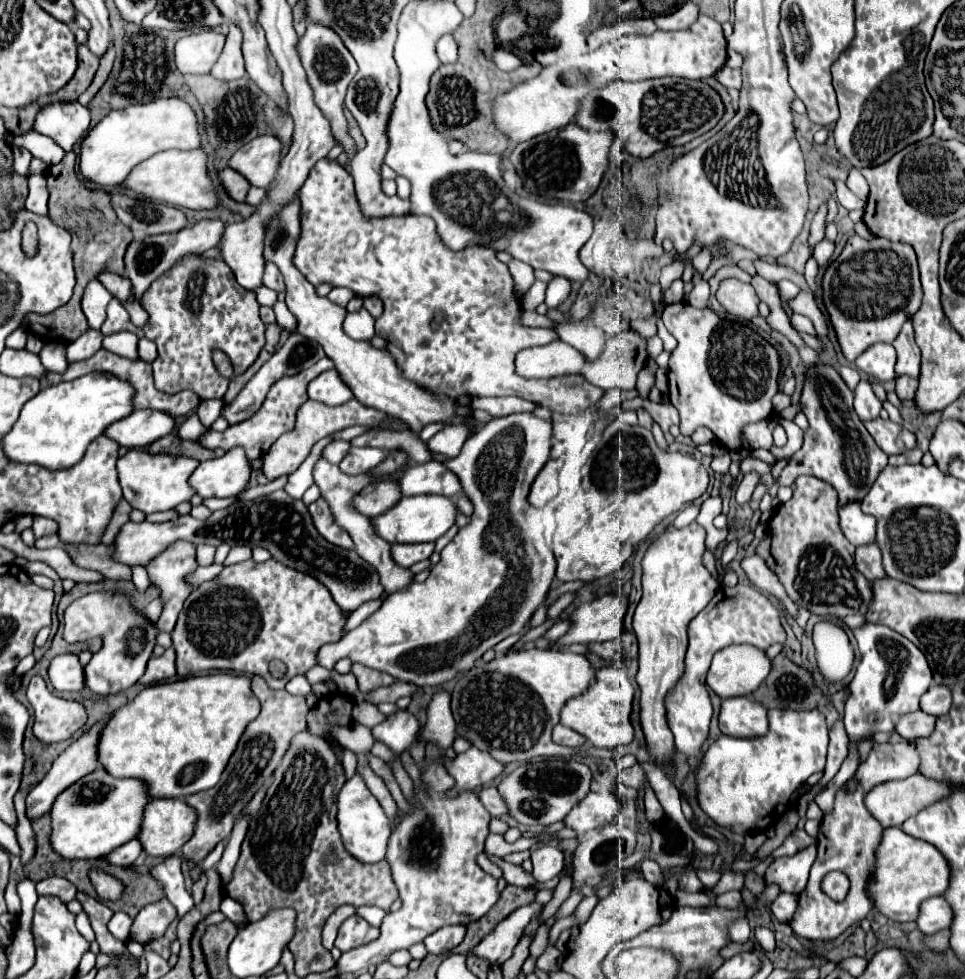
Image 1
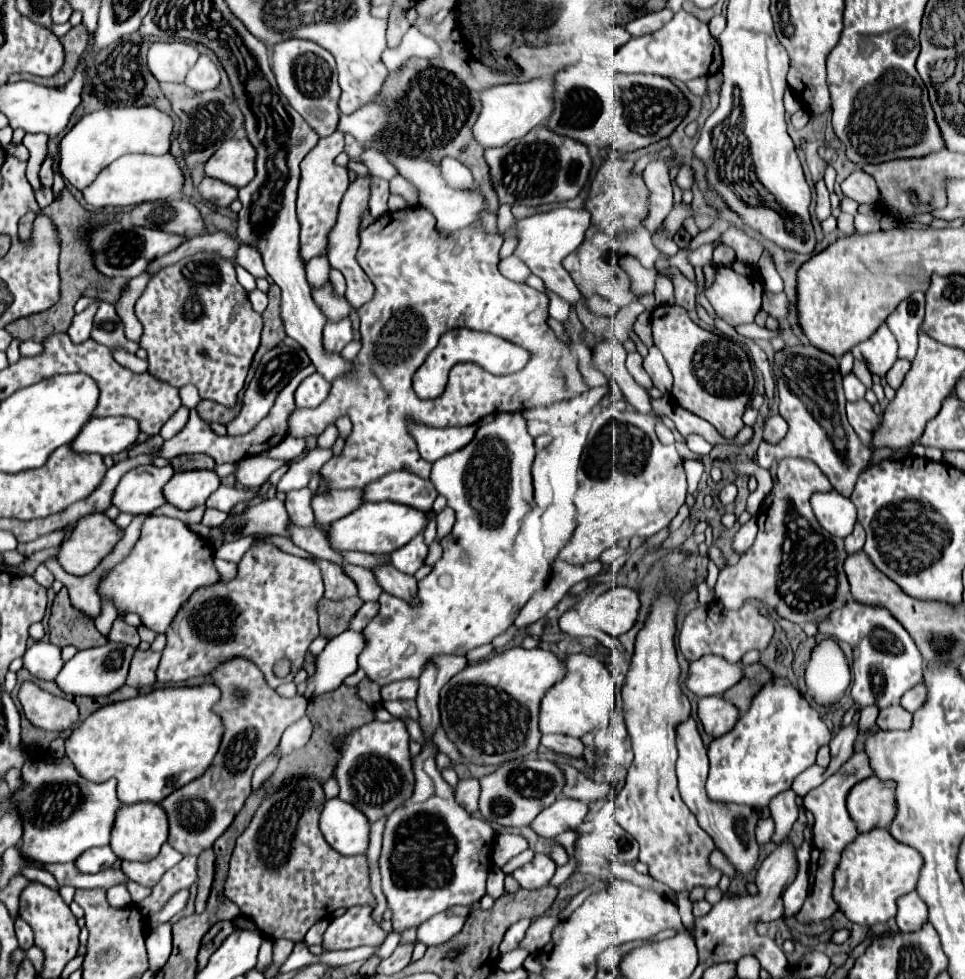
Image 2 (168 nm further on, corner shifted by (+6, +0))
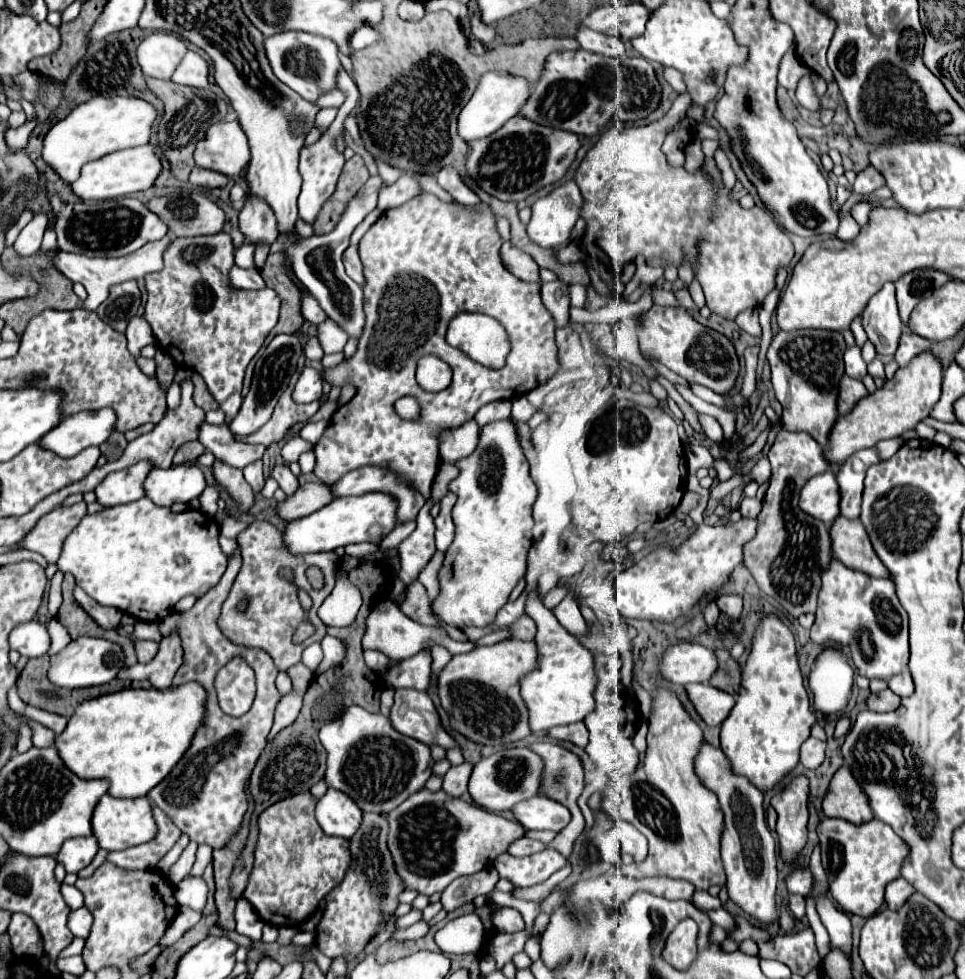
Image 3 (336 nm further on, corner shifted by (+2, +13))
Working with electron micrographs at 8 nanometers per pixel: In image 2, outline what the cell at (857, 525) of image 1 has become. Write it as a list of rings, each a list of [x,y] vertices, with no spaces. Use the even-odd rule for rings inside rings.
[[[817,492],[813,494],[813,512],[819,524],[833,536],[847,538],[857,524],[857,508],[855,504],[841,496],[839,492]]]

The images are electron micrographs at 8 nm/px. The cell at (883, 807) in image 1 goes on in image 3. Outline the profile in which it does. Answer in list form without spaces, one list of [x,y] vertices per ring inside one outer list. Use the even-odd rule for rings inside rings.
[[[841,765],[831,777],[821,801],[821,811],[825,817],[839,817],[855,825],[873,819],[873,813],[865,803],[865,795],[861,795],[861,787],[857,787],[857,781],[853,781],[853,775],[845,765]]]

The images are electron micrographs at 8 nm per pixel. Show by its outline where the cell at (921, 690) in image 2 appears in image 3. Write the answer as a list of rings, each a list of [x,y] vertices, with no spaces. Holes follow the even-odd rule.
[[[903,671],[899,675],[893,675],[889,679],[889,689],[893,693],[897,693],[899,697],[905,697],[905,695],[911,695],[913,693],[913,679],[909,675],[909,671]]]

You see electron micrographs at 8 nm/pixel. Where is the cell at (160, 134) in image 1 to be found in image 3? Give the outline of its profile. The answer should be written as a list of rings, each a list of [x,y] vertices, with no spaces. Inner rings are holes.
[[[93,97],[77,105],[65,119],[57,121],[43,137],[43,161],[65,181],[77,179],[81,165],[101,159],[103,155],[139,147],[149,141],[151,125],[157,119],[157,111],[137,97]]]

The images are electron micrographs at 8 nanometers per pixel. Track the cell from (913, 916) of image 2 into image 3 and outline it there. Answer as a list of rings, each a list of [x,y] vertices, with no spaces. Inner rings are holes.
[[[895,879],[885,887],[885,903],[889,909],[897,909],[901,907],[901,903],[905,903],[905,899],[909,899],[909,895],[913,893],[913,885],[907,883],[905,879]]]

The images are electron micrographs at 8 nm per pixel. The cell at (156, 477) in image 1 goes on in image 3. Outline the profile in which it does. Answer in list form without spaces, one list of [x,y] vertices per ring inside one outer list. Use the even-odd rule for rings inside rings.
[[[137,463],[127,469],[109,473],[93,491],[97,503],[103,507],[115,507],[141,499],[145,495],[145,491],[141,491],[141,483],[145,481],[145,475],[151,469],[151,463]]]

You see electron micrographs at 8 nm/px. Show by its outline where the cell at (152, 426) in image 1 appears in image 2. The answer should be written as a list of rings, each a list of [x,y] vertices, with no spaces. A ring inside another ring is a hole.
[[[117,416],[117,418],[93,418],[81,430],[81,436],[71,444],[75,452],[95,452],[101,456],[119,454],[131,448],[141,434],[141,428],[135,418]]]

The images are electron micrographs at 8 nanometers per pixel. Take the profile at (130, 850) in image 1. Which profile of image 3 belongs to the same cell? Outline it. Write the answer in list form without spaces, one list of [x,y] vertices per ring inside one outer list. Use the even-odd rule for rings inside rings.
[[[91,837],[67,839],[55,859],[57,859],[57,863],[61,863],[65,867],[67,873],[77,873],[91,863],[97,849],[99,847]]]

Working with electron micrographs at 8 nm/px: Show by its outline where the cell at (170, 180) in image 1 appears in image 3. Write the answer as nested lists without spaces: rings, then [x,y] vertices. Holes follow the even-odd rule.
[[[151,145],[133,147],[117,153],[109,153],[97,161],[89,161],[81,167],[81,175],[77,181],[71,183],[71,191],[83,201],[101,201],[113,197],[125,197],[137,191],[145,191],[153,187],[153,181],[161,173],[161,161],[153,153]]]

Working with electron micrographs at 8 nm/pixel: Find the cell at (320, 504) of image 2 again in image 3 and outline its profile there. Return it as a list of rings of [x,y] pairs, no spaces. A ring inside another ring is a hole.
[[[303,483],[293,495],[277,503],[277,517],[283,521],[293,521],[321,509],[325,503],[331,501],[333,497],[329,495],[329,487],[325,483]]]

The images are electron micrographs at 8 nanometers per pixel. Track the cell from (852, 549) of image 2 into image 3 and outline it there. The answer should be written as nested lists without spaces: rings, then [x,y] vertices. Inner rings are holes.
[[[863,449],[853,453],[835,475],[841,495],[841,515],[845,517],[859,517],[861,511],[861,491],[863,491],[863,479],[867,467],[877,463],[877,451],[875,449]]]

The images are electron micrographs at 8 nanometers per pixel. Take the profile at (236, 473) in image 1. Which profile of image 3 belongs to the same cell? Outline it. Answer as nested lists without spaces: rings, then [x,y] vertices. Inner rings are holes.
[[[173,465],[169,469],[153,469],[145,483],[145,497],[159,507],[173,503],[189,503],[205,489],[205,477],[197,465]]]

